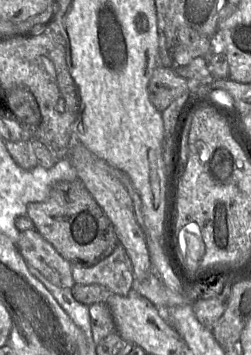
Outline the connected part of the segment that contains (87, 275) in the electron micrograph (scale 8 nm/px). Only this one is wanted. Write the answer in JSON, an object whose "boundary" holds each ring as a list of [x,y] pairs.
{"boundary":[[[121,244],[95,265],[72,265],[71,273],[76,284],[99,284],[118,295],[126,296],[133,289],[133,266]]]}

